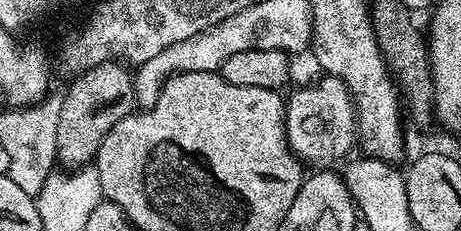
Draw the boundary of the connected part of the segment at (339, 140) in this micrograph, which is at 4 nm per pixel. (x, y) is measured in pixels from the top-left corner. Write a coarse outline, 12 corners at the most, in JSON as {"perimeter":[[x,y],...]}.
{"perimeter":[[341,77],[287,94],[288,148],[308,167],[343,162],[358,141]]}

